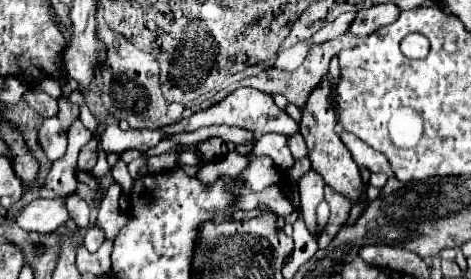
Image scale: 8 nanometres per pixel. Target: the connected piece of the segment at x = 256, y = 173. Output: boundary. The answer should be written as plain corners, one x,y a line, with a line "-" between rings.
258,157
252,161
252,165
238,175
240,181
244,181
252,191
262,191
264,187
280,181
280,171
272,163
270,157

